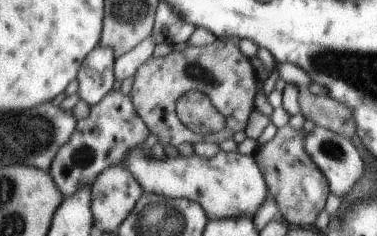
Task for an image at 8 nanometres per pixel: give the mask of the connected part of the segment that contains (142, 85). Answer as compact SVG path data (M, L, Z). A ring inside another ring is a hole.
M217 38L206 47L188 46L184 51L174 50L164 57L150 57L135 74L129 97L134 109L148 127L149 133L158 137L162 147L172 145L180 149L183 143L191 143L193 146L206 141L219 145L232 138L235 133L246 131L255 109L256 82L257 77L250 58L245 57L239 46L232 43L230 38ZM190 91L204 93L216 110L224 115L224 131L207 137L192 132L180 121L176 112L178 99Z

